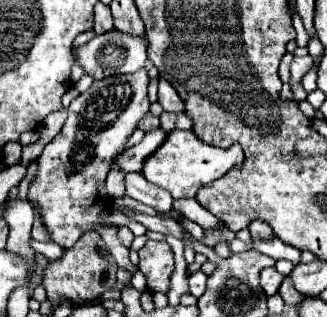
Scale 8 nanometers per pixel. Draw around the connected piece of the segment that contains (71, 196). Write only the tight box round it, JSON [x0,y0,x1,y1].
[28,69,150,291]

